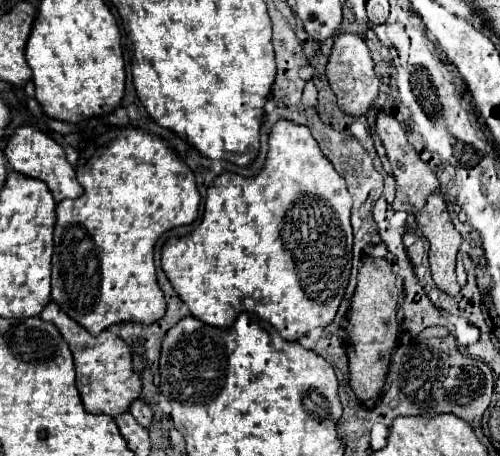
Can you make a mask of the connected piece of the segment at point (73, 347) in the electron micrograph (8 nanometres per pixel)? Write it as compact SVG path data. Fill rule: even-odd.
M50 301L40 319L54 323L62 337L68 341L74 365L76 365L76 387L80 391L84 409L90 413L104 413L104 415L118 415L130 407L130 403L140 395L142 381L132 369L132 351L130 347L114 333L102 331L100 335L90 335L80 323L68 317L56 301Z

